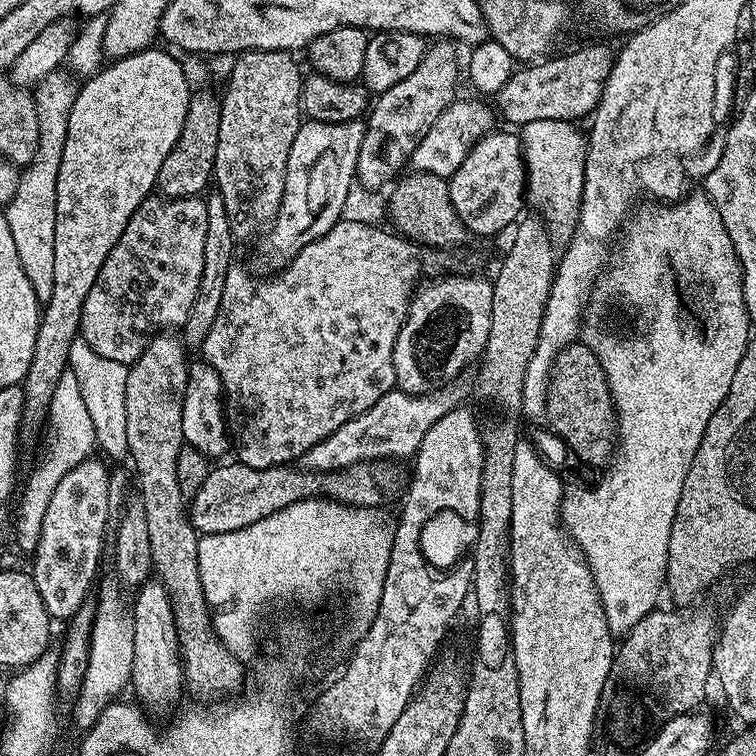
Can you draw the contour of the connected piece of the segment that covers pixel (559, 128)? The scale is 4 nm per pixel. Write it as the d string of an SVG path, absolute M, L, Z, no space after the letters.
M539 120L523 125L519 133L520 143L524 146L524 166L526 169L526 200L532 204L541 220L548 226L553 237L567 238L572 235L576 219L580 213L580 195L584 185L584 159L588 146L583 131L576 129L575 123L566 120Z

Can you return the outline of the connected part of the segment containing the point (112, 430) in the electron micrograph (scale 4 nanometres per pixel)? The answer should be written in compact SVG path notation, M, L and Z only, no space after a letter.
M79 338L72 341L67 371L78 378L78 387L82 390L82 399L94 425L96 448L104 451L109 461L129 459L126 442L126 378L129 365L114 362L111 358L102 358L92 347Z

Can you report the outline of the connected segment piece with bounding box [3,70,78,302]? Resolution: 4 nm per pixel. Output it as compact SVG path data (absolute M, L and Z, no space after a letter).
M64 70L46 74L34 85L38 118L37 152L21 171L18 190L3 209L6 222L10 226L10 235L14 237L14 246L18 250L18 262L22 262L22 270L26 270L26 278L30 278L30 286L34 286L36 299L41 302L48 301L50 290L54 290L54 222L58 170L62 166L62 152L66 150L70 112L76 101L77 91L77 81Z

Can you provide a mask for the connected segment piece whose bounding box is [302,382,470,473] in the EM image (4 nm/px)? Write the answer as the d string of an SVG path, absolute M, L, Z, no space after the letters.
M460 383L445 384L427 396L411 396L399 390L387 392L378 398L378 402L374 402L374 406L370 406L370 410L338 426L334 434L309 450L302 458L303 467L314 472L338 472L341 468L349 468L363 460L400 462L403 456L415 457L422 438L426 438L426 430L430 430L438 418L446 418L450 410L461 407L465 403L464 399L469 399L469 385Z

